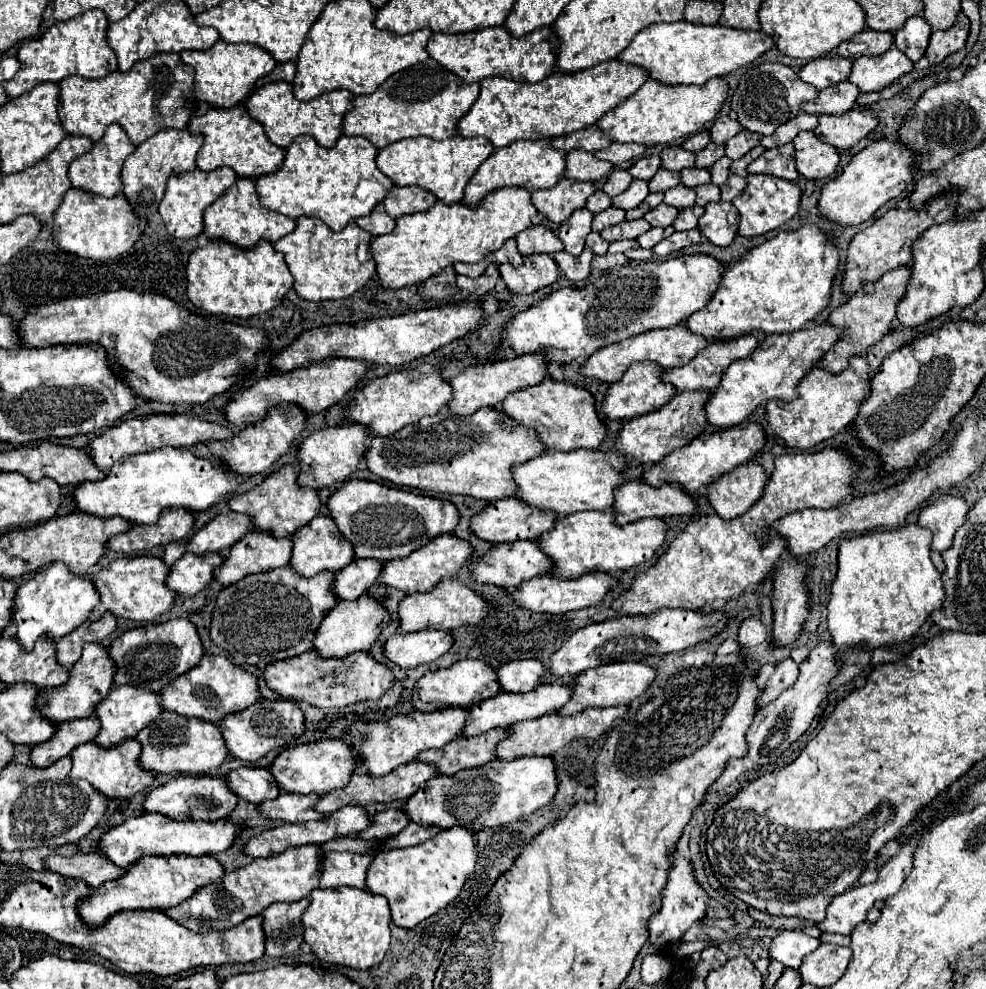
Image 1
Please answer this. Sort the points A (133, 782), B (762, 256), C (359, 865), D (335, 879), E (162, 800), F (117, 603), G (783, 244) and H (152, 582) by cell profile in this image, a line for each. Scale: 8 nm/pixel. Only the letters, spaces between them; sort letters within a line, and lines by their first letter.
A
B G
C D
E
F H

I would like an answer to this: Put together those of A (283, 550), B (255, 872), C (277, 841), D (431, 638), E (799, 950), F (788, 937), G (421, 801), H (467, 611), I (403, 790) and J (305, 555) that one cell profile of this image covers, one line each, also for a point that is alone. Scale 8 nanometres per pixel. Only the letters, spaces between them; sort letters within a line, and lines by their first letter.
A
B
C
D
E F
G
H
I
J

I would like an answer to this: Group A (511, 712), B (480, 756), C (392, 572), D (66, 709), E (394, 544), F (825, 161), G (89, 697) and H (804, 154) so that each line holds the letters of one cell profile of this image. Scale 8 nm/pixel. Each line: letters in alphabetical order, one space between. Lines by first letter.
A
B
C
D G
E
F H

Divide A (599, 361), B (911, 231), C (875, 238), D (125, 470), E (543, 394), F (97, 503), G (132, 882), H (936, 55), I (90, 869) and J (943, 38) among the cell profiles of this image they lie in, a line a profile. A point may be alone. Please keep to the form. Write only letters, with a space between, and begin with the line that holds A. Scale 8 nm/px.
A
B C
D F
E
G
H J
I

